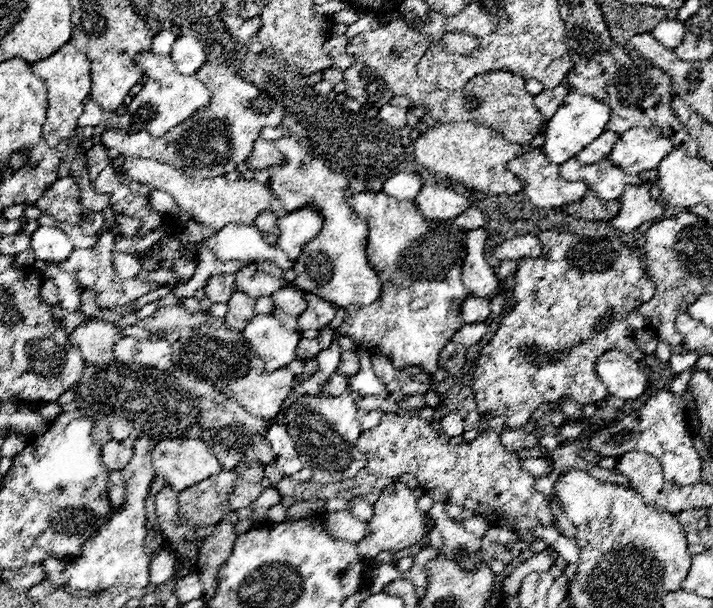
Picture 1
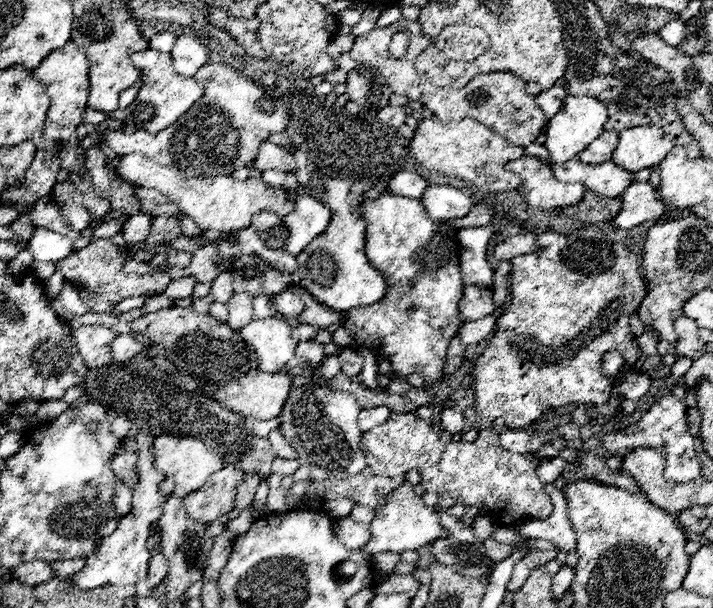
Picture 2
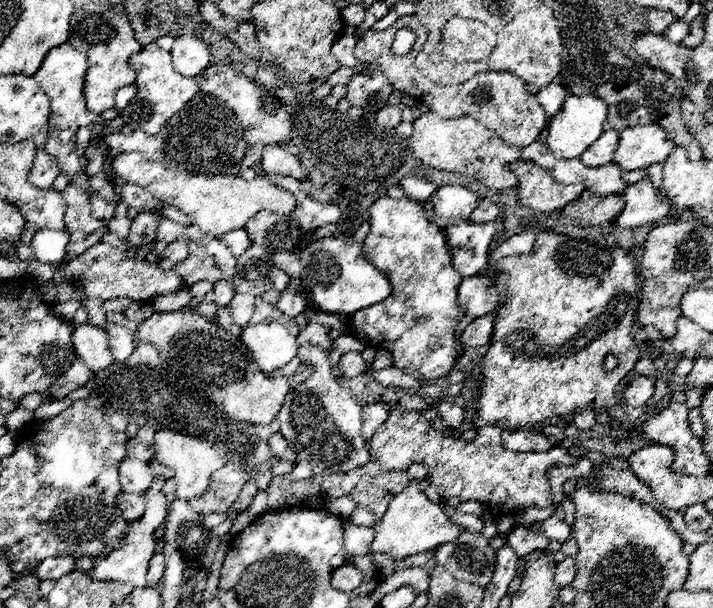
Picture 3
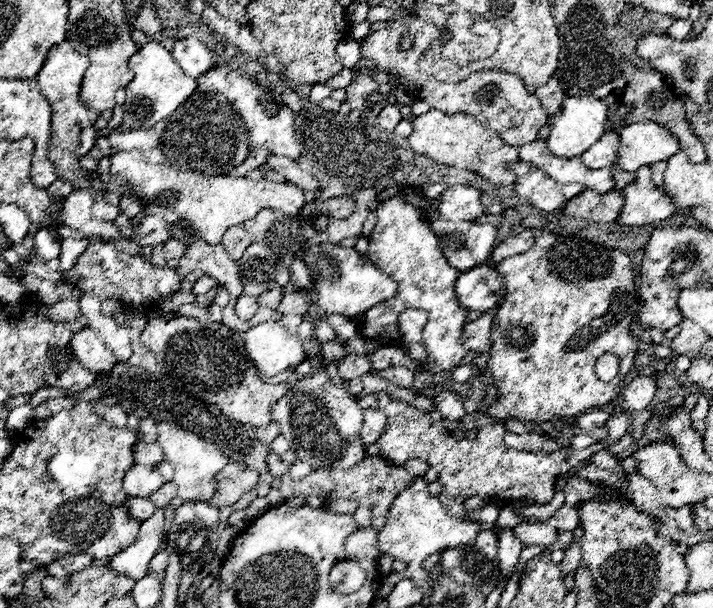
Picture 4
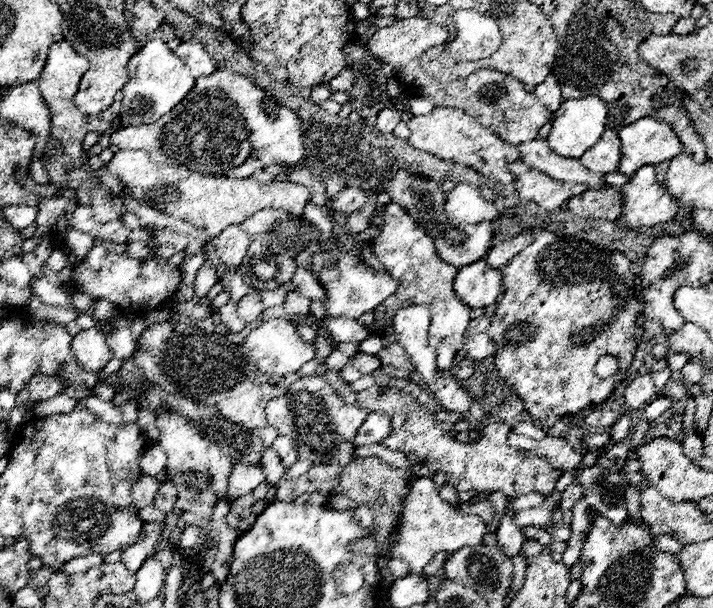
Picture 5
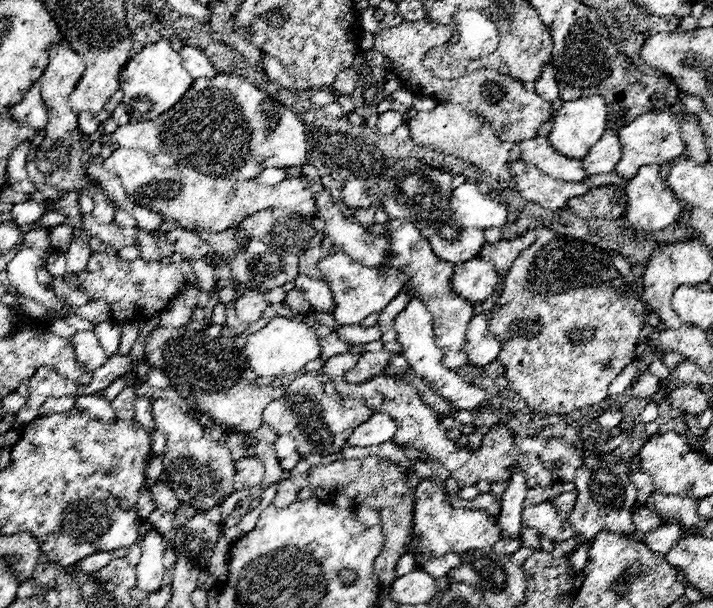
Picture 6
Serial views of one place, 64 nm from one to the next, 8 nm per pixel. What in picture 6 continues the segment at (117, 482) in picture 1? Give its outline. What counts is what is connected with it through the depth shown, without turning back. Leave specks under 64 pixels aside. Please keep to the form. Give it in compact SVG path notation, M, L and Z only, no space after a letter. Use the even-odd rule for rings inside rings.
M152 510L150 516L146 518L146 522L154 524L158 528L158 532L168 532L174 528L174 516L170 512L160 512L160 510Z

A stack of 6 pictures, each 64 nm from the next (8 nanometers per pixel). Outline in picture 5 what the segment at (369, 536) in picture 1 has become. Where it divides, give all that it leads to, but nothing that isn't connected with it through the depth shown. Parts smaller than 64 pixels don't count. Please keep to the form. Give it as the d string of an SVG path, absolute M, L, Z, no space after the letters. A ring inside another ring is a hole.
M418 478L402 502L402 514L396 526L396 538L390 546L390 556L406 560L414 570L422 572L436 552L456 552L462 546L480 546L484 532L486 524L478 516L454 510L438 496L430 478Z

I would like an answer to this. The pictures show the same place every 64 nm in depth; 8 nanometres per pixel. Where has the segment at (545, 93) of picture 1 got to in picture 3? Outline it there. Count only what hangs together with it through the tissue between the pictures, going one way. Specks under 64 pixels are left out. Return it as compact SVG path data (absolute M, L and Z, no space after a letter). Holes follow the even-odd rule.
M552 82L548 88L544 88L544 90L540 90L536 94L536 102L544 108L544 112L548 114L548 118L552 118L560 110L560 106L564 104L566 96L568 96L568 92L560 84Z

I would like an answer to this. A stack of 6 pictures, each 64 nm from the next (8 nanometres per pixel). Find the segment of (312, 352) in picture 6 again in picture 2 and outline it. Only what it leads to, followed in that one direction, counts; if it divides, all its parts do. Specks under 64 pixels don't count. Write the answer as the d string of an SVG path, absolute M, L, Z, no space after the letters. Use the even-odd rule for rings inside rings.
M280 318L252 320L240 330L240 336L258 354L264 372L274 374L294 358L296 340L292 338L288 324Z

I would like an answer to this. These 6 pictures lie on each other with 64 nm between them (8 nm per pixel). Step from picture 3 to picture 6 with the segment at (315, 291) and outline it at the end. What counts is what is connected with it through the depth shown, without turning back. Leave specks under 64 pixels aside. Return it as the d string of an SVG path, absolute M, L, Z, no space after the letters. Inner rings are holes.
M336 252L336 254L328 254L328 256L320 258L318 268L324 274L326 284L332 290L332 298L336 302L334 320L338 324L360 324L368 314L374 314L374 312L378 314L380 310L384 310L388 306L388 302L392 302L398 296L398 292L402 290L402 282L398 278L384 276L374 268L356 264L344 252Z

